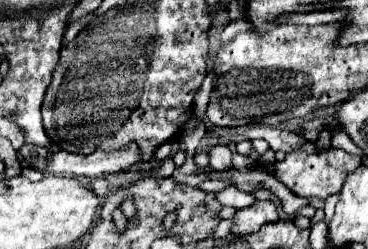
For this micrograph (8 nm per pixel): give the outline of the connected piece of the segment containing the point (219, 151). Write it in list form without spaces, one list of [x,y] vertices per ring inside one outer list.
[[[221,144],[213,146],[209,150],[209,166],[219,172],[231,170],[231,156],[233,156],[233,152],[227,146],[221,146]]]

